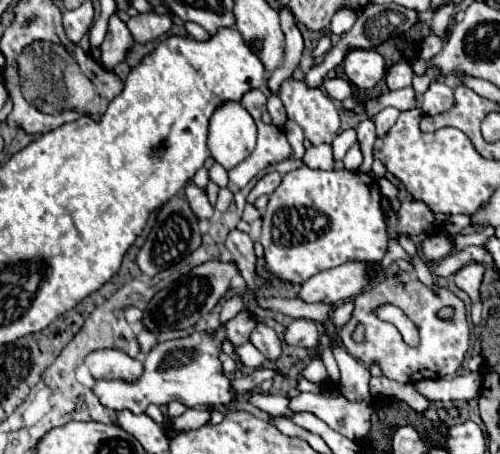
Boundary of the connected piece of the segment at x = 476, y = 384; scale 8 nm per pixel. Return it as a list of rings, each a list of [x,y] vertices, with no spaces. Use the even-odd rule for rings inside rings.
[[[468,373],[462,377],[450,379],[422,379],[414,383],[414,389],[428,401],[456,401],[456,399],[474,399],[480,391],[482,375]]]

